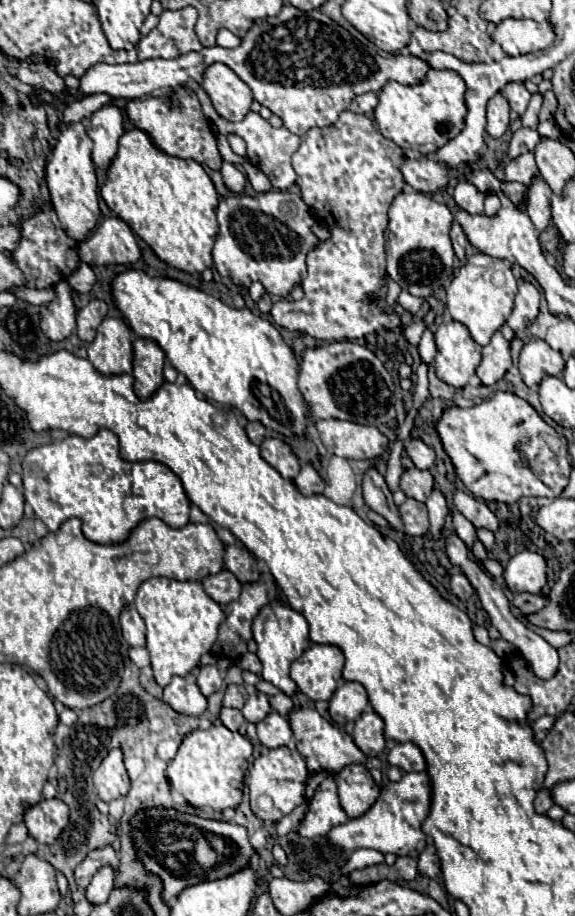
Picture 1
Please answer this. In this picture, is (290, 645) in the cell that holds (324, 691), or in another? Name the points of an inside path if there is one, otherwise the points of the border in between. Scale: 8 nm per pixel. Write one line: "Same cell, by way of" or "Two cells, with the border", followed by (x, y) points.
Two cells, with the border (299, 693), (299, 687), (291, 678), (290, 667), (312, 643)

